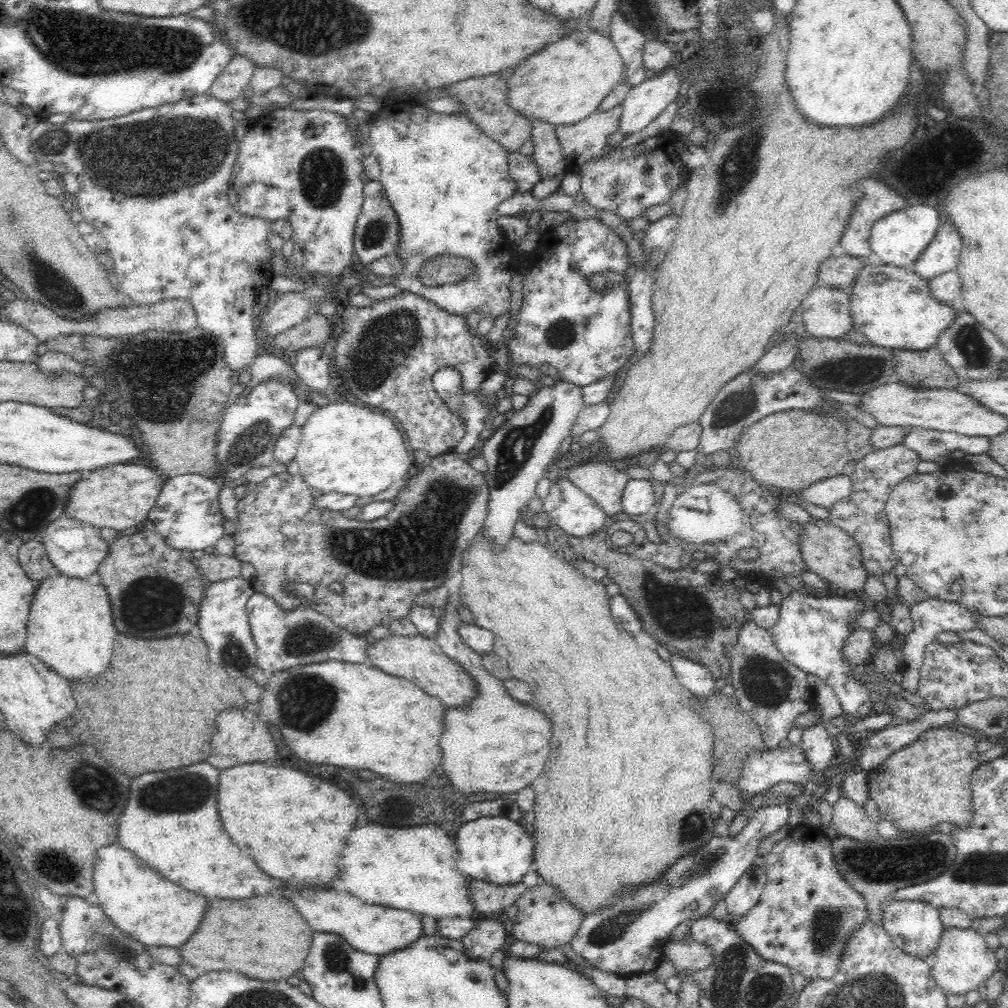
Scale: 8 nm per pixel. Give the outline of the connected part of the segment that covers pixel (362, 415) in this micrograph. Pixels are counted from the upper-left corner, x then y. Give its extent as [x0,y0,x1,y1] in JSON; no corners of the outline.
[295,400,414,498]

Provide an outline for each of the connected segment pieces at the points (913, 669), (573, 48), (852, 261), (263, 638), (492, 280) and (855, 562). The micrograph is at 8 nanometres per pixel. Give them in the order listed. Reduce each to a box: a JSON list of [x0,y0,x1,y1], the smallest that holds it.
[[899,598,977,693],[506,29,624,126],[818,254,864,289],[246,592,367,676],[368,104,516,321],[799,518,867,593]]

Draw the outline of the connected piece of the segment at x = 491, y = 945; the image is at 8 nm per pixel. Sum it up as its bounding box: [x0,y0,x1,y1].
[462,919,506,961]

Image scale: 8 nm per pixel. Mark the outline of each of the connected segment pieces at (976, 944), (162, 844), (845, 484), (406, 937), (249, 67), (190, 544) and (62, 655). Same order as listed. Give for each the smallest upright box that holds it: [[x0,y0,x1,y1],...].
[[931,928,998,996],[118,761,284,898],[799,474,851,509],[286,890,424,956],[208,56,256,103],[147,474,225,551],[25,575,116,680]]

